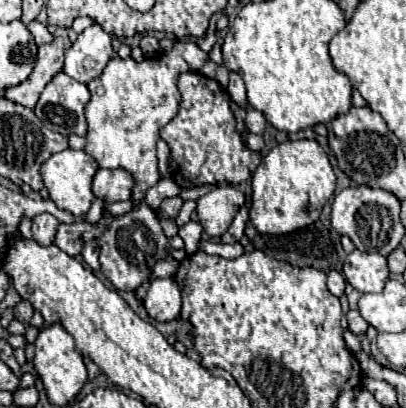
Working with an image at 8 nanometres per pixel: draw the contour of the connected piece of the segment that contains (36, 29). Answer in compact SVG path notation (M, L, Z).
M32 21L26 25L28 31L34 35L34 41L40 45L40 43L50 43L52 41L52 33L46 29L46 25L38 23L38 21Z

